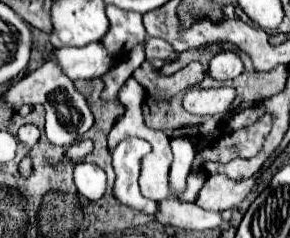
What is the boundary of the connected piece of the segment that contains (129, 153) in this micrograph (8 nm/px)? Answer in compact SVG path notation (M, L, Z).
M124 137L120 145L112 151L112 165L116 171L114 199L122 205L138 209L142 213L154 213L156 202L140 195L138 171L142 157L150 153L150 145L140 137Z

